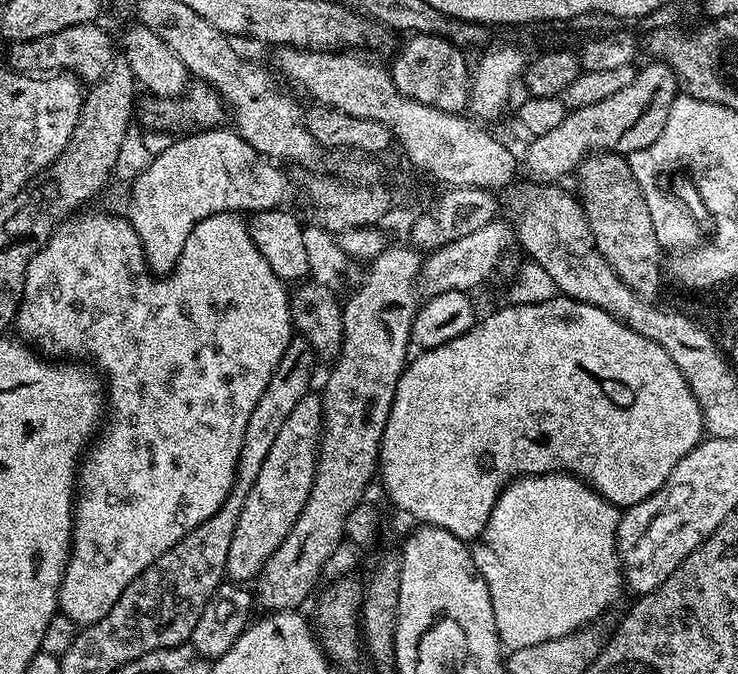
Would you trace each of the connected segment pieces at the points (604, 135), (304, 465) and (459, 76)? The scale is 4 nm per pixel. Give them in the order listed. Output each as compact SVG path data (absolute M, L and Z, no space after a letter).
M648 62L644 69L637 71L633 81L616 94L593 105L572 108L554 130L541 136L533 136L528 140L528 149L522 152L522 168L528 171L527 179L538 184L556 184L563 176L570 177L589 153L618 152L631 154L638 150L646 150L654 142L658 142L658 134L662 134L662 126L666 126L666 118L670 118L670 106L674 106L678 95L678 85L674 70L668 64Z
M315 391L304 395L302 402L294 406L290 418L286 418L282 430L278 430L278 439L270 446L266 462L250 494L246 494L242 514L238 514L238 526L230 538L230 554L226 558L226 576L232 582L255 581L264 568L264 563L282 546L282 542L291 534L294 522L310 498L310 490L316 473L316 457L320 451L320 435L324 432L324 411L320 396Z
M412 34L405 40L408 41L399 45L390 60L394 86L406 94L406 98L414 98L438 110L463 113L470 104L470 60L468 64L465 49L451 44L444 36Z

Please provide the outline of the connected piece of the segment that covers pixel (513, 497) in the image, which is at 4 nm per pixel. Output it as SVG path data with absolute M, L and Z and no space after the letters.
M548 472L545 476L522 476L504 487L490 514L488 525L484 527L482 534L476 537L471 550L476 569L480 571L490 590L490 602L494 606L494 626L500 635L500 643L505 649L536 646L587 629L591 620L598 619L619 598L620 590L622 592L622 577L620 558L616 550L616 531L621 513L621 509L611 504L605 496L600 496L584 481L577 476L568 475L567 472Z

